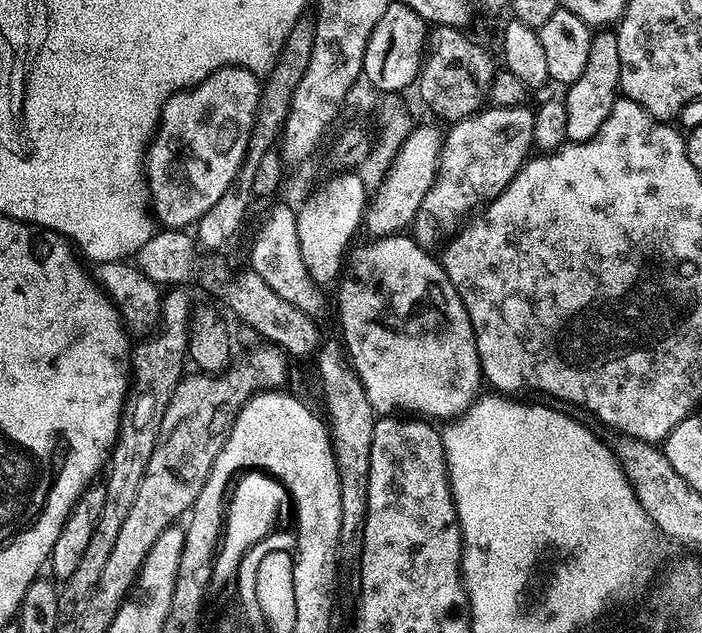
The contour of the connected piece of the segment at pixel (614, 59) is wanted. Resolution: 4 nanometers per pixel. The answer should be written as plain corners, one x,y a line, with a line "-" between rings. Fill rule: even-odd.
600,30
590,42
590,58
586,67
572,84
567,85
562,99
566,110
566,137
571,143
586,142
602,130
602,122
610,118
610,110
620,92
620,59
618,58
618,38
615,31

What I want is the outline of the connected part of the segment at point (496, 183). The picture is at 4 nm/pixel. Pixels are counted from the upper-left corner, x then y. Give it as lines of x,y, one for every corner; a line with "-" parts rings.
488,106
449,127
452,129
440,145
440,166
434,186
422,198
422,206
410,225
411,235
421,248
432,250
439,240
447,241
461,227
463,216
471,217
510,186
533,151
535,121
533,109
528,106

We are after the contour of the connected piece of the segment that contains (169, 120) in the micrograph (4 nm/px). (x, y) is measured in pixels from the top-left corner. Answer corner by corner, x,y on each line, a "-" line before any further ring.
220,68
201,84
175,92
160,115
160,127
146,153
146,179
154,216
169,229
195,225
234,182
246,154
260,105
262,80
245,68

